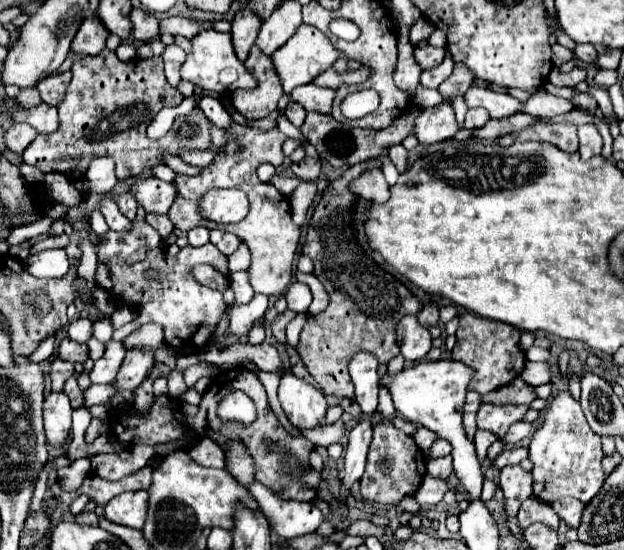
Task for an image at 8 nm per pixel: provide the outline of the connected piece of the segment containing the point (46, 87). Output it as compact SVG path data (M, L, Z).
M57 72L57 74L51 74L49 78L41 80L37 84L37 88L41 92L43 102L49 106L57 106L63 100L63 94L65 94L69 82L71 82L71 72Z

